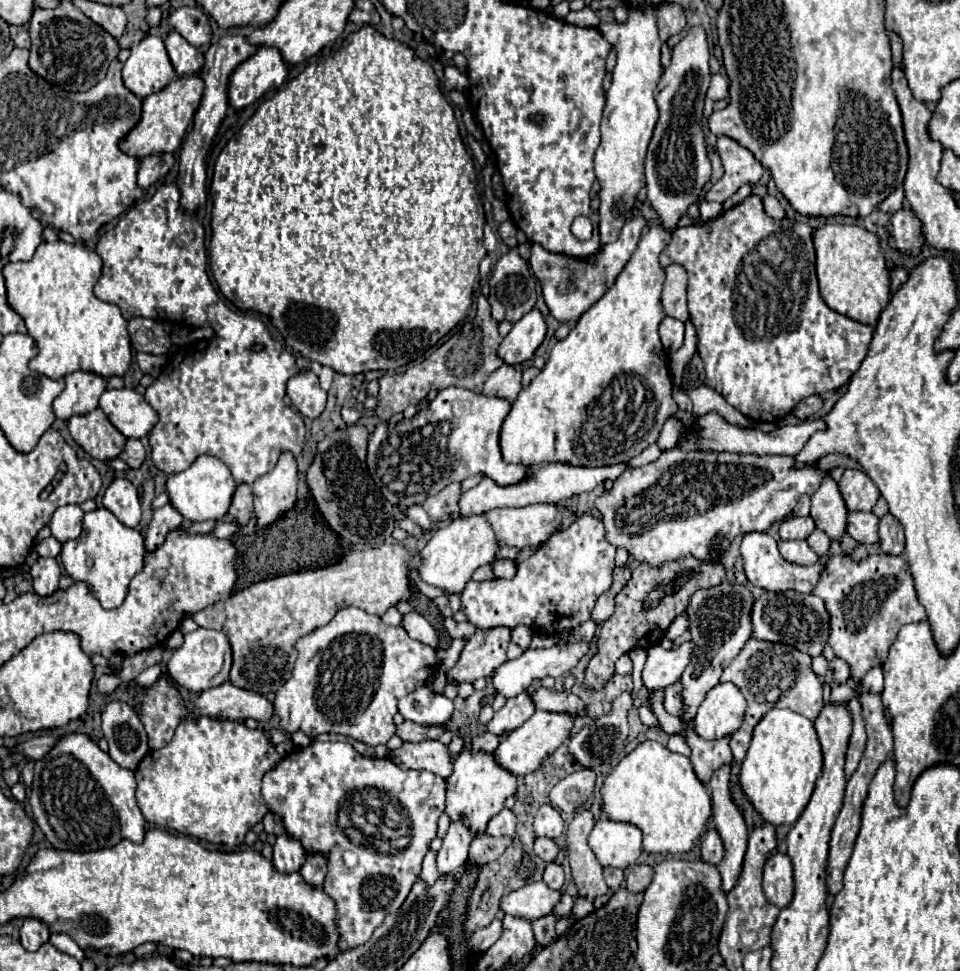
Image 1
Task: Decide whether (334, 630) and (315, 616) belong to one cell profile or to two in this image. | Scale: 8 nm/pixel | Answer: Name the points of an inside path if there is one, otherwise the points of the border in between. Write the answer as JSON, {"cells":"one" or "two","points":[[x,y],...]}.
{"cells":"two","points":[[294,668],[297,660],[296,642],[312,632],[312,630],[328,624],[342,608],[356,606],[356,608],[361,608],[368,614],[381,617]]}

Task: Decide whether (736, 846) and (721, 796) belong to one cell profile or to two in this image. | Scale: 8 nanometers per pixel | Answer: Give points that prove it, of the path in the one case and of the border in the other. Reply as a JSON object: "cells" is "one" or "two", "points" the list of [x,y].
{"cells":"one","points":[[725,821]]}

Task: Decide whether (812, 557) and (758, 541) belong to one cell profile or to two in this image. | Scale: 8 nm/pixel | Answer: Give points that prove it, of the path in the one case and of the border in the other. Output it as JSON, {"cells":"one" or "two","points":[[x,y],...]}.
{"cells":"two","points":[[778,540],[777,545],[780,554],[784,557],[784,560],[792,562],[792,564],[799,564],[802,566],[811,566],[812,564],[822,562]]}

